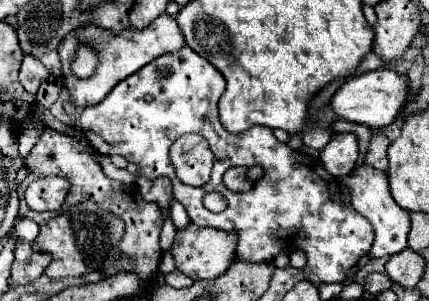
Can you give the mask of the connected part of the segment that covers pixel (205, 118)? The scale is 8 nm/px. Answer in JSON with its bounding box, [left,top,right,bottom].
[80,47,374,283]

